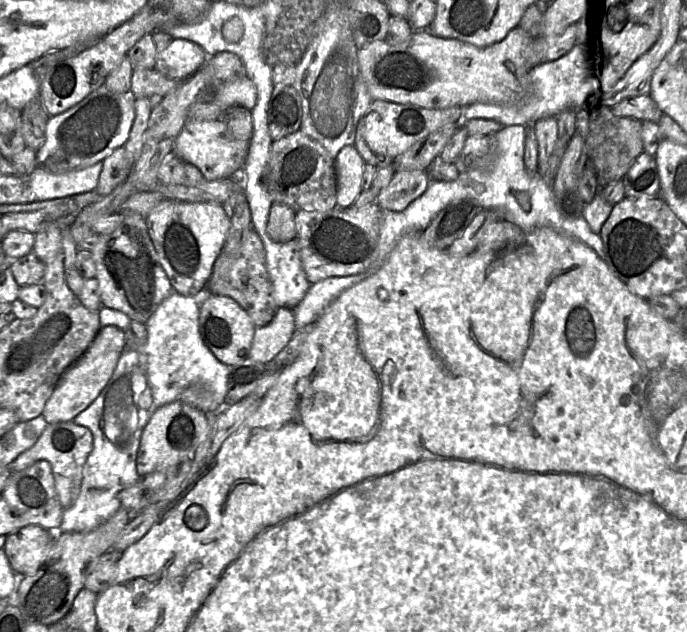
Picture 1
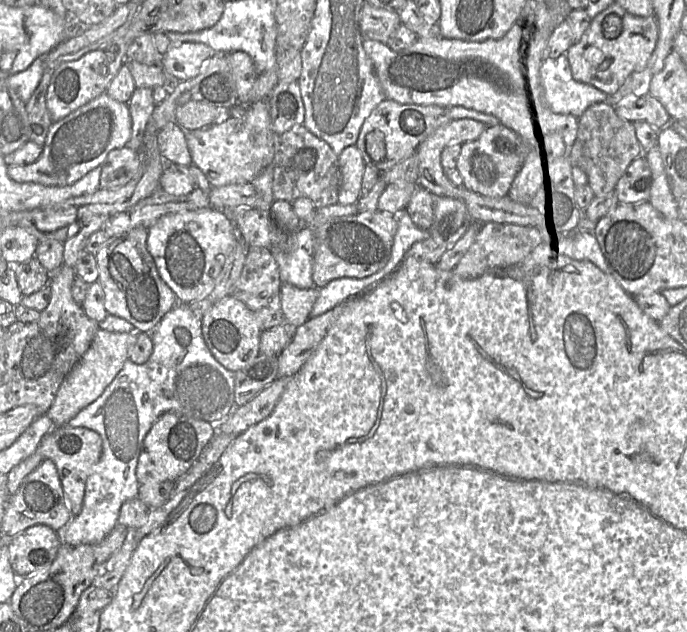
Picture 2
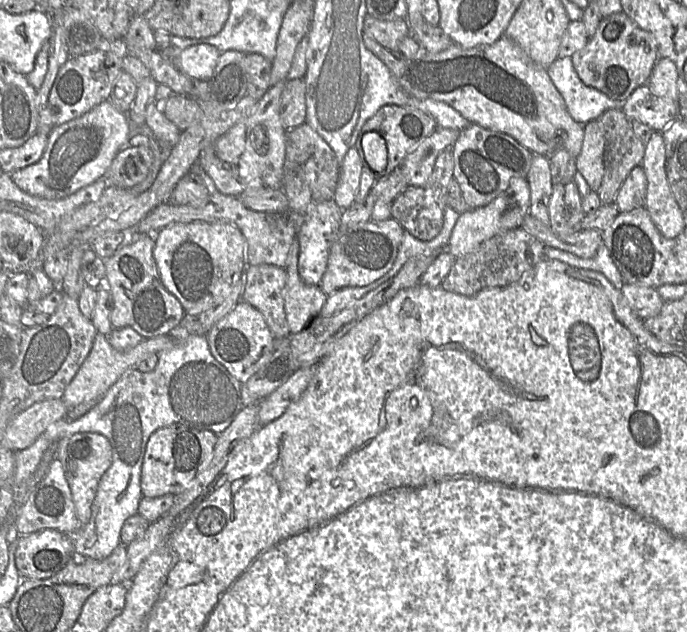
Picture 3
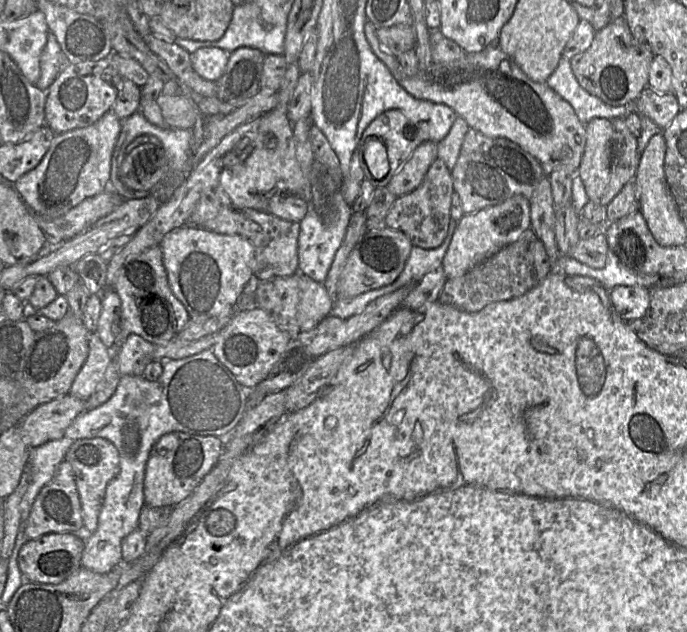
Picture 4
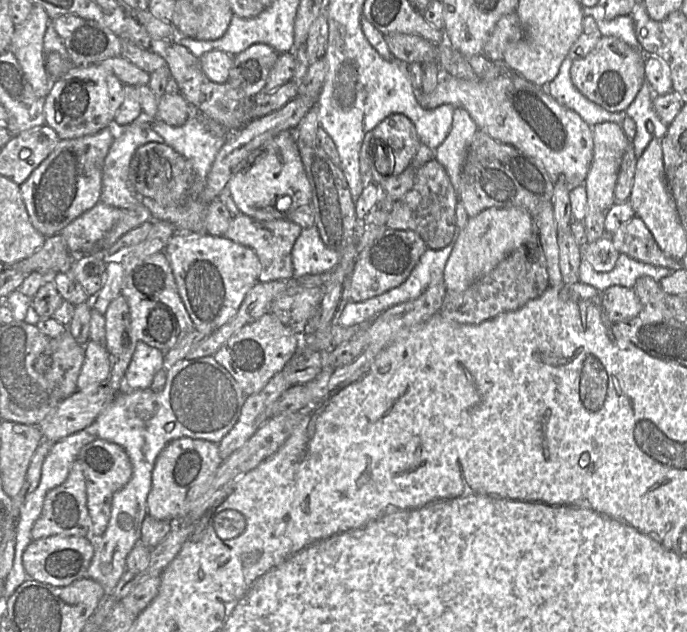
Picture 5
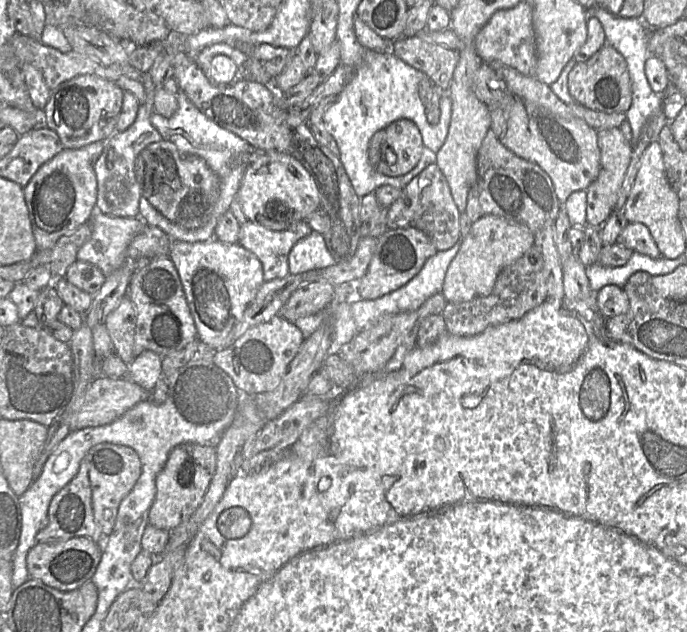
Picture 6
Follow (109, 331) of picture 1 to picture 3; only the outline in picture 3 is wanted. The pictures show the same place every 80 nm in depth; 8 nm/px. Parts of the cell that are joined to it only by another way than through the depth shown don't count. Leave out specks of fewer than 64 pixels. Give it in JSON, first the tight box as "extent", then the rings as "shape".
{"extent":[61,332,175,409],"shape":[[[97,332],[89,355],[64,391],[61,398],[63,403],[68,409],[72,409],[81,403],[102,398],[127,369],[139,364],[150,354],[159,355],[161,352],[171,349],[174,344],[175,341],[169,335],[166,335],[146,338],[132,349],[118,351],[111,346],[107,336]]]}

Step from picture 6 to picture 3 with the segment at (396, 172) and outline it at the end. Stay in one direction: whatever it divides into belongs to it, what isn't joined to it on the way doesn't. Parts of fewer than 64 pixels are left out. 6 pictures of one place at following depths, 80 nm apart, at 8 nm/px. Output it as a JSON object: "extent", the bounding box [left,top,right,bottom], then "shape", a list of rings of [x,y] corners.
{"extent":[356,104,438,178],"shape":[[[393,104],[381,107],[370,119],[368,119],[360,130],[356,141],[356,149],[363,154],[363,166],[367,166],[367,160],[362,147],[364,136],[371,132],[378,132],[385,140],[388,149],[388,162],[386,170],[381,178],[389,175],[396,168],[400,167],[406,156],[414,150],[425,138],[430,136],[438,128],[435,119],[429,114],[412,107],[403,107]]]}

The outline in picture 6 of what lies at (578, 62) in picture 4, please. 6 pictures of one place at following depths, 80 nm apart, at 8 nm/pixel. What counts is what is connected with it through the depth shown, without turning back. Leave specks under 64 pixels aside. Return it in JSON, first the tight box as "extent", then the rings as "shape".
{"extent":[568,44,632,113],"shape":[[[605,44],[585,62],[577,63],[568,76],[568,89],[576,103],[593,111],[626,113],[632,104],[631,81],[627,62],[612,46]]]}

